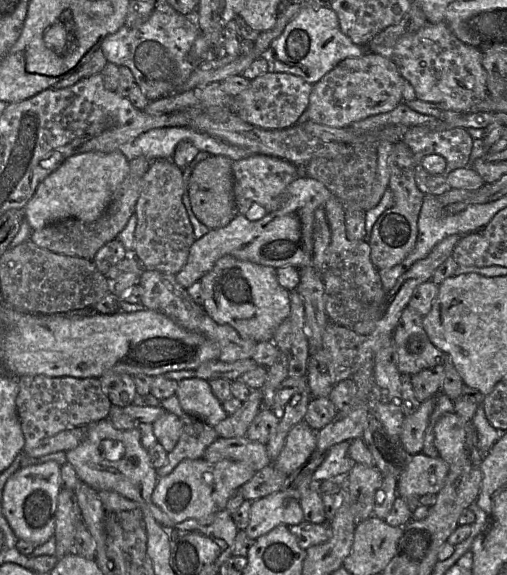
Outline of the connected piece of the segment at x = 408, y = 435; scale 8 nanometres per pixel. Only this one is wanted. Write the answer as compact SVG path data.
M435 397L423 402L416 412L404 418L399 440L410 455L422 452L425 431L436 406Z

